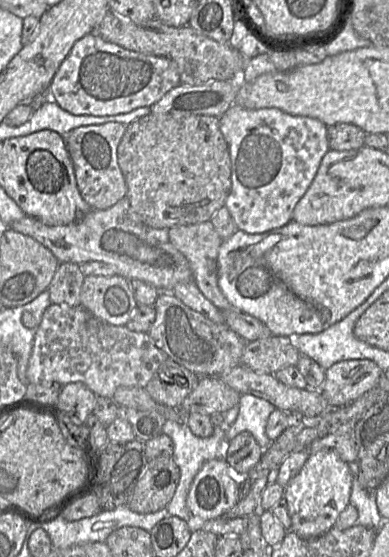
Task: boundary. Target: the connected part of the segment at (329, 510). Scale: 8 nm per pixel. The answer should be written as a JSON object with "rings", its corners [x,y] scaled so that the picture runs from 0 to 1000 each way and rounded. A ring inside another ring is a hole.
{"rings":[[[856,808],[794,817],[771,847],[738,869],[730,894],[751,934],[748,952],[776,966],[807,966],[848,952],[871,923],[900,905],[907,851],[892,829]]]}

